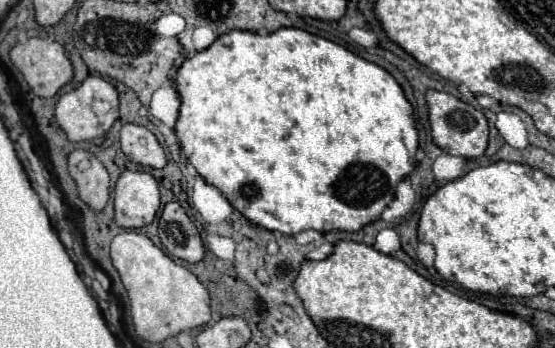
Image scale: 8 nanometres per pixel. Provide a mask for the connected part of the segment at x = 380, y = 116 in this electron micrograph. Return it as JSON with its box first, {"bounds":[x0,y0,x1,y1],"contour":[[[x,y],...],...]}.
{"bounds":[173,27,419,235],"contour":[[[283,27],[269,35],[257,35],[251,31],[229,31],[215,39],[213,45],[209,45],[203,51],[197,51],[193,57],[187,57],[181,67],[175,71],[173,81],[177,85],[177,93],[181,99],[175,133],[181,143],[181,153],[185,155],[187,163],[191,163],[197,173],[209,181],[209,185],[221,189],[225,193],[227,201],[237,209],[241,215],[245,215],[249,221],[253,221],[259,227],[265,227],[269,231],[279,231],[285,235],[295,235],[305,229],[315,231],[359,231],[367,223],[379,219],[383,209],[393,201],[395,187],[401,179],[405,179],[417,165],[417,147],[419,147],[419,135],[413,121],[413,109],[409,101],[405,99],[399,83],[379,65],[369,63],[345,47],[327,41],[323,37],[311,35],[303,29],[295,27]]]}

